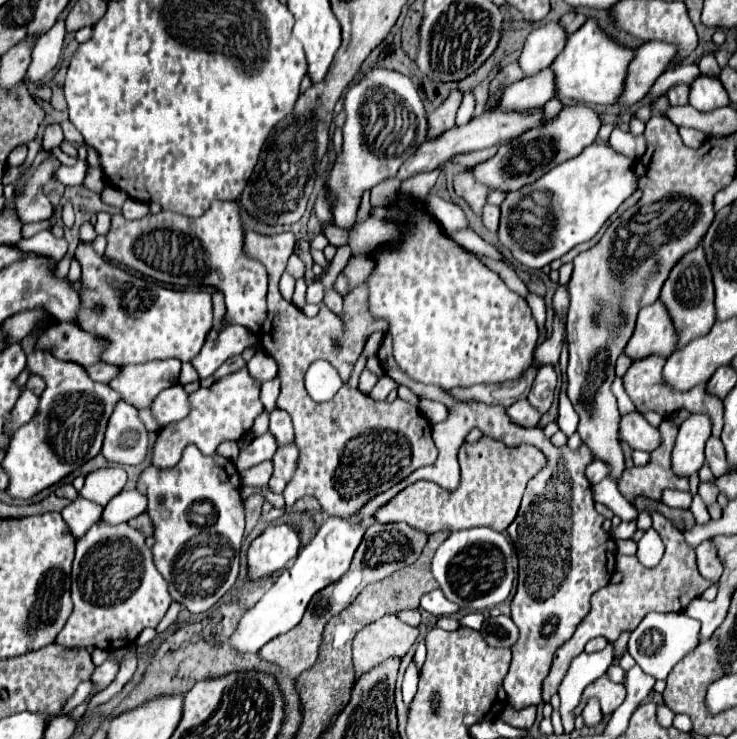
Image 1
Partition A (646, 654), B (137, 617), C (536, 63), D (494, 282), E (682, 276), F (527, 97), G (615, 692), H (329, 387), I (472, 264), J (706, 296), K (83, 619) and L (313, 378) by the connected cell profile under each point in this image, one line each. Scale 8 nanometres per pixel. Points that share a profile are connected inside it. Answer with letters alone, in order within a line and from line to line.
A
B K
C
D I
E J
F
G
H L

